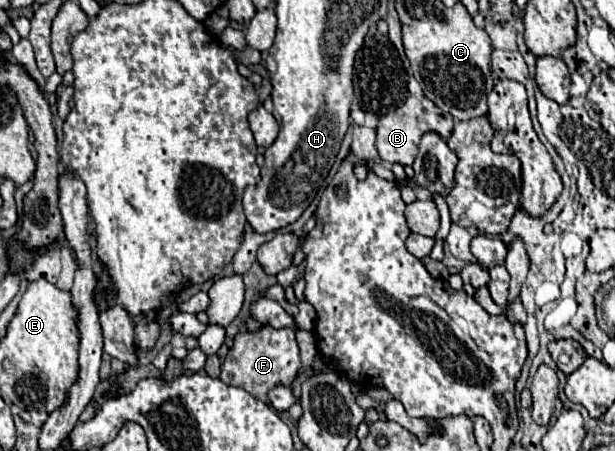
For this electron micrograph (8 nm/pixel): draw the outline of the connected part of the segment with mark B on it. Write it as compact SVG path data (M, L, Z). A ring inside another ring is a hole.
M410 96L398 110L382 116L376 128L376 150L384 162L398 162L398 164L412 164L418 154L418 142L424 132L440 132L440 136L448 138L454 128L452 116L446 116L436 108L428 98L414 98Z

